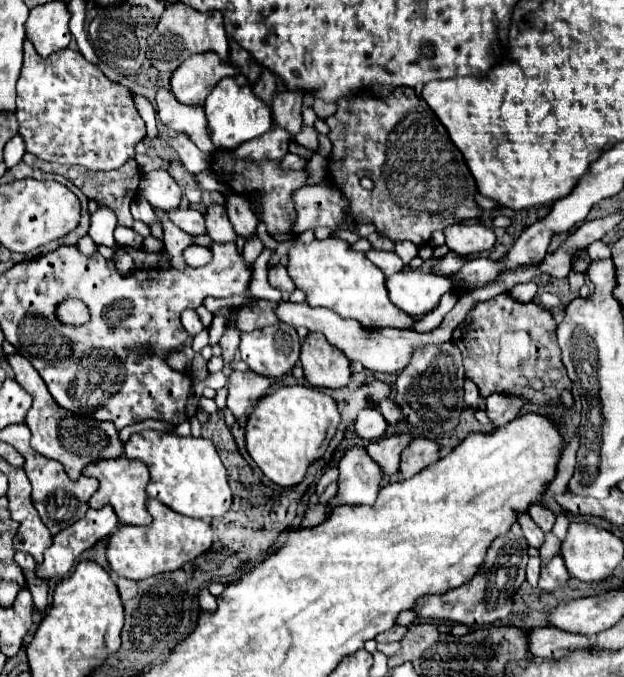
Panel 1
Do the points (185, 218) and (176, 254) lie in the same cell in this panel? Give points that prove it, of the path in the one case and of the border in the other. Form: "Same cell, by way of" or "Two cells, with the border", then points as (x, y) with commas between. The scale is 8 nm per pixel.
Two cells, with the border (168, 212), (168, 217), (170, 218), (170, 221), (172, 221), (174, 225), (180, 227), (182, 231), (189, 233), (192, 237)

